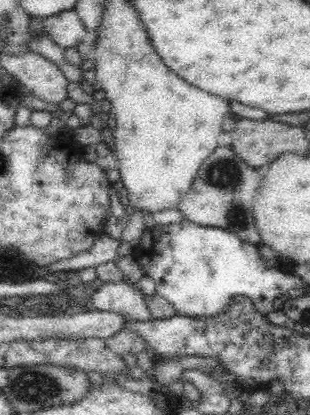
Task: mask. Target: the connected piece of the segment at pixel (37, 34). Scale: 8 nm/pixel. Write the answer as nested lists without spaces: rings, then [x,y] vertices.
[[[30,16],[29,25],[27,25],[30,35],[27,48],[57,65],[57,68],[66,75],[68,81],[78,83],[82,80],[82,71],[71,64],[63,54],[64,49],[51,40],[50,35],[43,27],[43,20],[42,17]]]

